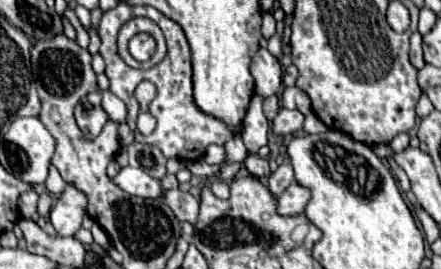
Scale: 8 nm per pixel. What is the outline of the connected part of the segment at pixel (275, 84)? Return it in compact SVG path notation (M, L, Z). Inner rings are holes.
M259 49L253 55L251 75L255 79L255 93L269 97L281 89L281 63L267 51Z

